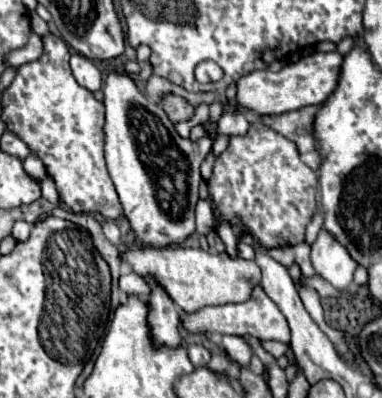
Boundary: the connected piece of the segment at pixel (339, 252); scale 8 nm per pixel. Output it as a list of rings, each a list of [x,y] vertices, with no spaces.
[[[320,231],[310,253],[316,275],[326,279],[334,289],[346,293],[352,287],[352,275],[358,267],[348,251],[326,231]]]

